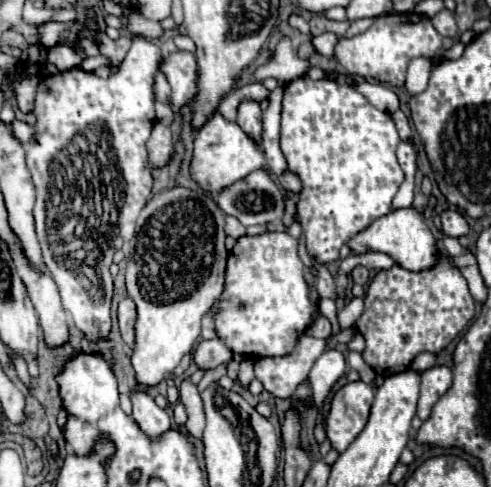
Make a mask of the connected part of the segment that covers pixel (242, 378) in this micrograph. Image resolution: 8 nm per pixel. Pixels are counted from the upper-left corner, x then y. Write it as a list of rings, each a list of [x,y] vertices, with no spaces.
[[[242,360],[240,362],[240,372],[238,372],[238,378],[236,382],[242,386],[242,388],[248,388],[250,380],[254,378],[254,370],[252,370],[252,362],[250,360]]]

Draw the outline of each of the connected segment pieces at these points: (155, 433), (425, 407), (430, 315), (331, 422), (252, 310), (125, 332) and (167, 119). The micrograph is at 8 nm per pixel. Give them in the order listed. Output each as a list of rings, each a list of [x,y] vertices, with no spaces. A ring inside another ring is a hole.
[[[136,392],[132,396],[132,418],[136,420],[140,430],[152,440],[160,438],[172,428],[170,416],[162,408],[158,408],[154,404],[154,398],[150,398],[148,394]]]
[[[434,366],[420,374],[418,418],[426,420],[438,398],[452,386],[452,370],[448,366]]]
[[[440,252],[436,266],[420,272],[404,270],[402,266],[394,264],[390,270],[382,270],[374,276],[366,290],[364,298],[364,314],[356,320],[356,330],[366,338],[366,350],[362,354],[364,362],[382,378],[408,370],[410,362],[422,354],[440,354],[474,318],[474,298],[468,290],[468,284],[460,270],[450,262],[448,254]]]
[[[362,380],[348,382],[334,394],[332,408],[326,418],[326,436],[338,452],[344,452],[362,432],[368,422],[372,402],[374,388]]]
[[[268,232],[260,236],[242,236],[236,240],[234,250],[230,252],[228,266],[226,266],[226,284],[224,292],[220,296],[220,302],[216,304],[220,310],[216,314],[216,332],[218,338],[240,356],[288,356],[294,352],[300,336],[306,332],[306,328],[314,322],[316,316],[316,304],[308,296],[308,284],[304,280],[304,264],[300,262],[296,254],[298,240],[290,234],[278,234]]]
[[[130,298],[118,304],[118,324],[122,340],[132,348],[134,346],[134,322],[136,322],[136,306]]]
[[[156,101],[155,102],[156,109],[156,119],[159,122],[162,122],[164,125],[170,126],[175,119],[175,114],[169,105]]]

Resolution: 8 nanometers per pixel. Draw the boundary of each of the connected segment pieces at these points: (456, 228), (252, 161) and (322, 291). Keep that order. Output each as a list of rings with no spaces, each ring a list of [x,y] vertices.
[[[444,210],[444,212],[440,214],[440,218],[442,218],[442,232],[444,232],[446,236],[460,238],[460,236],[464,236],[464,234],[468,232],[468,222],[464,220],[462,214],[452,212],[452,210]]]
[[[214,114],[196,134],[194,138],[194,152],[190,164],[192,180],[204,192],[220,192],[224,186],[232,186],[240,178],[246,178],[250,172],[264,166],[264,152],[262,148],[250,140],[236,122],[228,122],[220,114]]]
[[[312,258],[312,266],[316,268],[316,290],[318,290],[320,298],[332,298],[332,300],[334,300],[336,290],[334,290],[332,274],[326,270],[324,264],[316,262],[316,258]]]

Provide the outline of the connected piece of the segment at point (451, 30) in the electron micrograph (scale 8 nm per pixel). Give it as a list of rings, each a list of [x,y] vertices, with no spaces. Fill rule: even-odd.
[[[442,10],[432,18],[432,24],[442,36],[454,36],[456,34],[456,20],[450,10]]]

